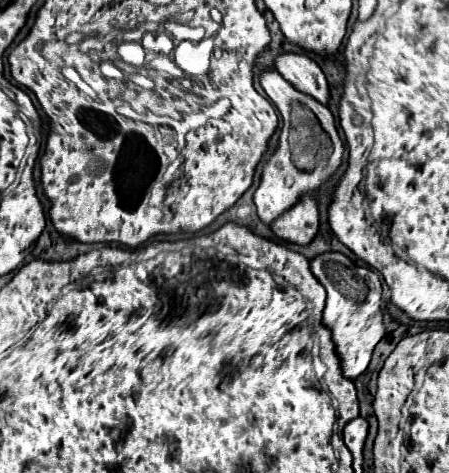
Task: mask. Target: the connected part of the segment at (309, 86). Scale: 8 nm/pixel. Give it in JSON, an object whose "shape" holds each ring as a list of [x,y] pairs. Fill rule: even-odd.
{"shape":[[[281,53],[275,57],[275,69],[293,83],[299,91],[311,93],[319,103],[327,105],[329,87],[321,67],[309,55],[295,55],[295,53]]]}

